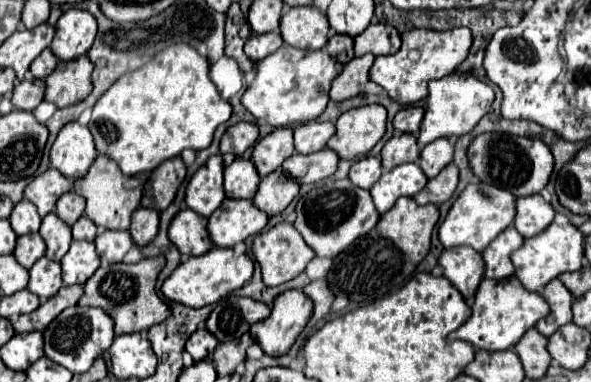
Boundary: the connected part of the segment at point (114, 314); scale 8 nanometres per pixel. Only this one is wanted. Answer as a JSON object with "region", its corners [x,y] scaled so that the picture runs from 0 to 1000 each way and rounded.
{"region":[[[277,668],[240,678],[234,688],[193,688],[169,699],[156,730],[142,746],[142,772],[132,798],[152,798],[176,809],[196,840],[196,877],[217,872],[247,872],[254,856],[274,846],[291,819],[284,793],[264,767],[264,730],[277,704]]]}

